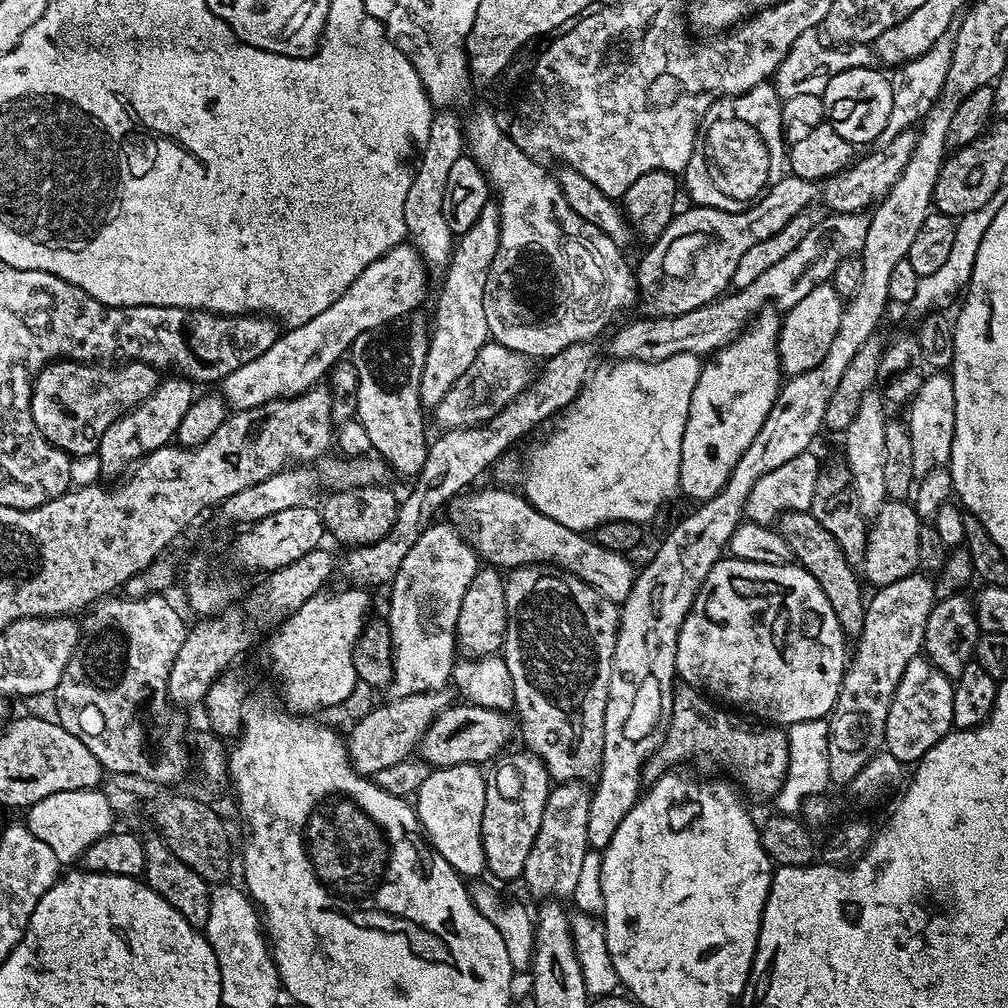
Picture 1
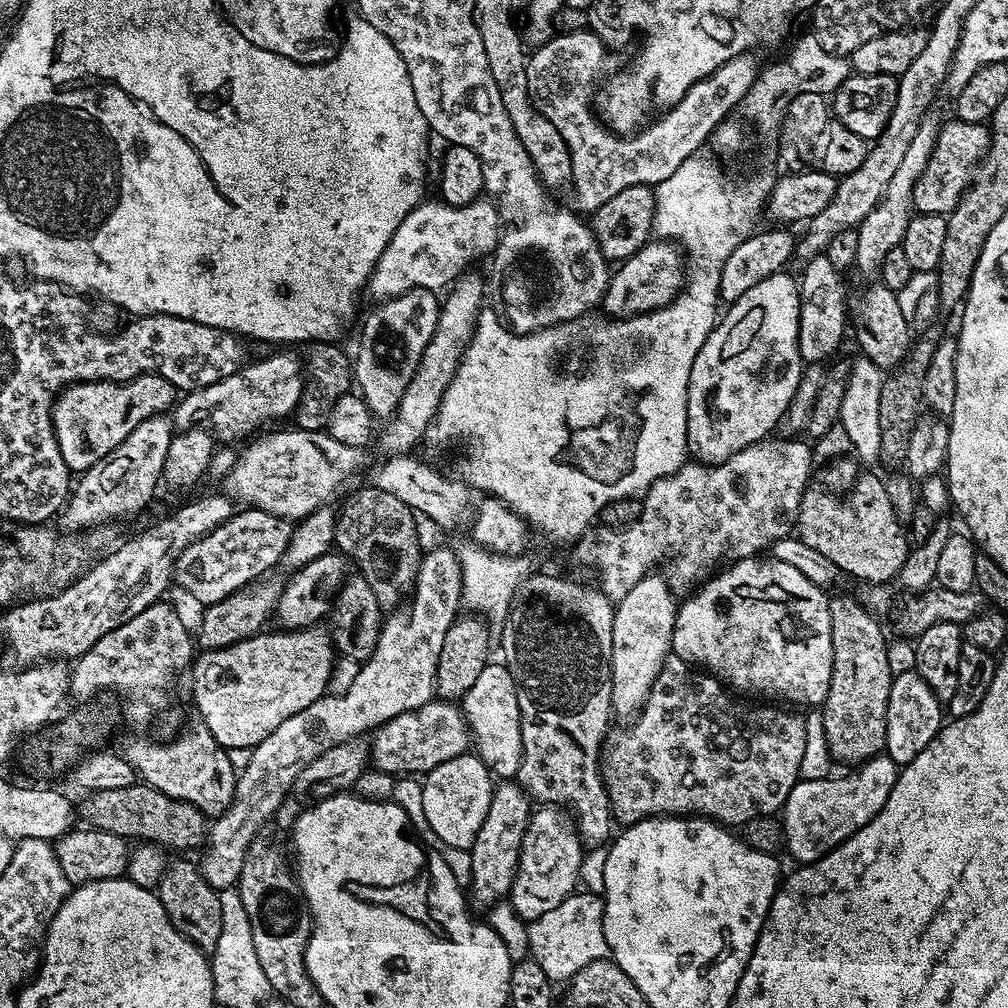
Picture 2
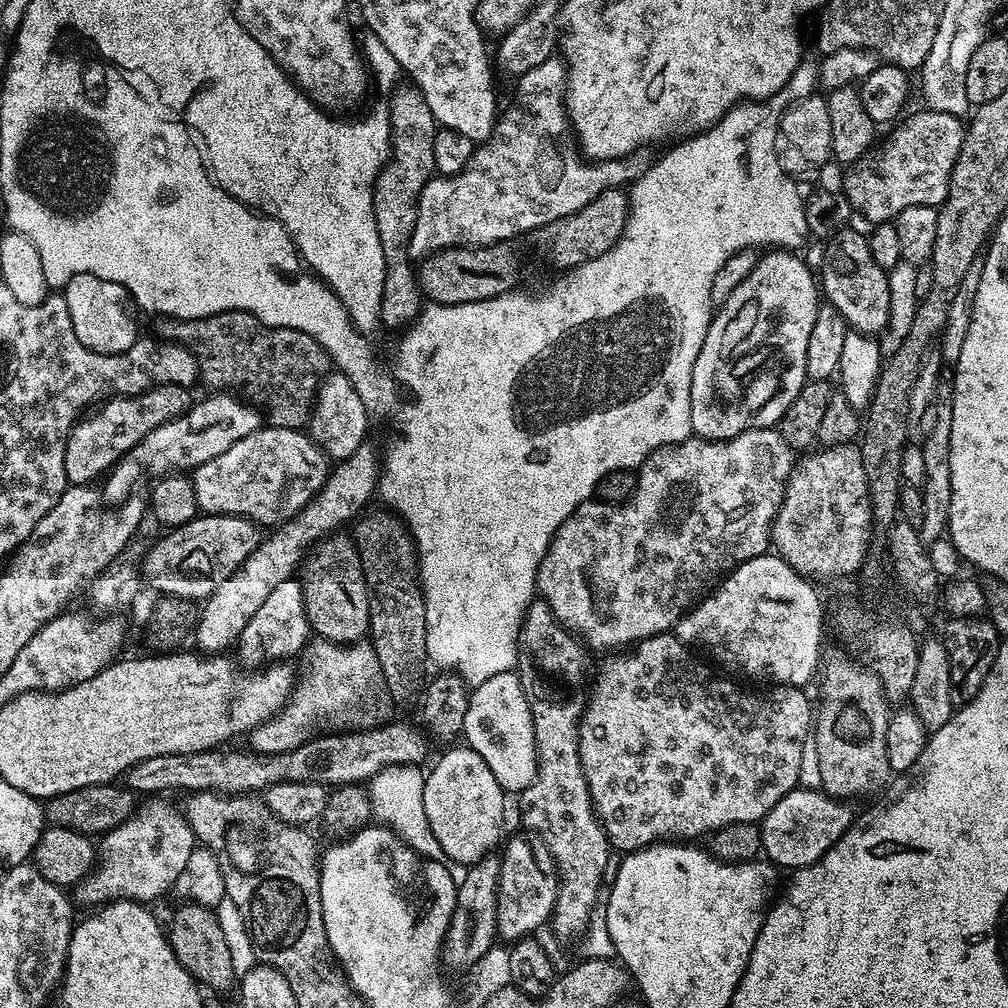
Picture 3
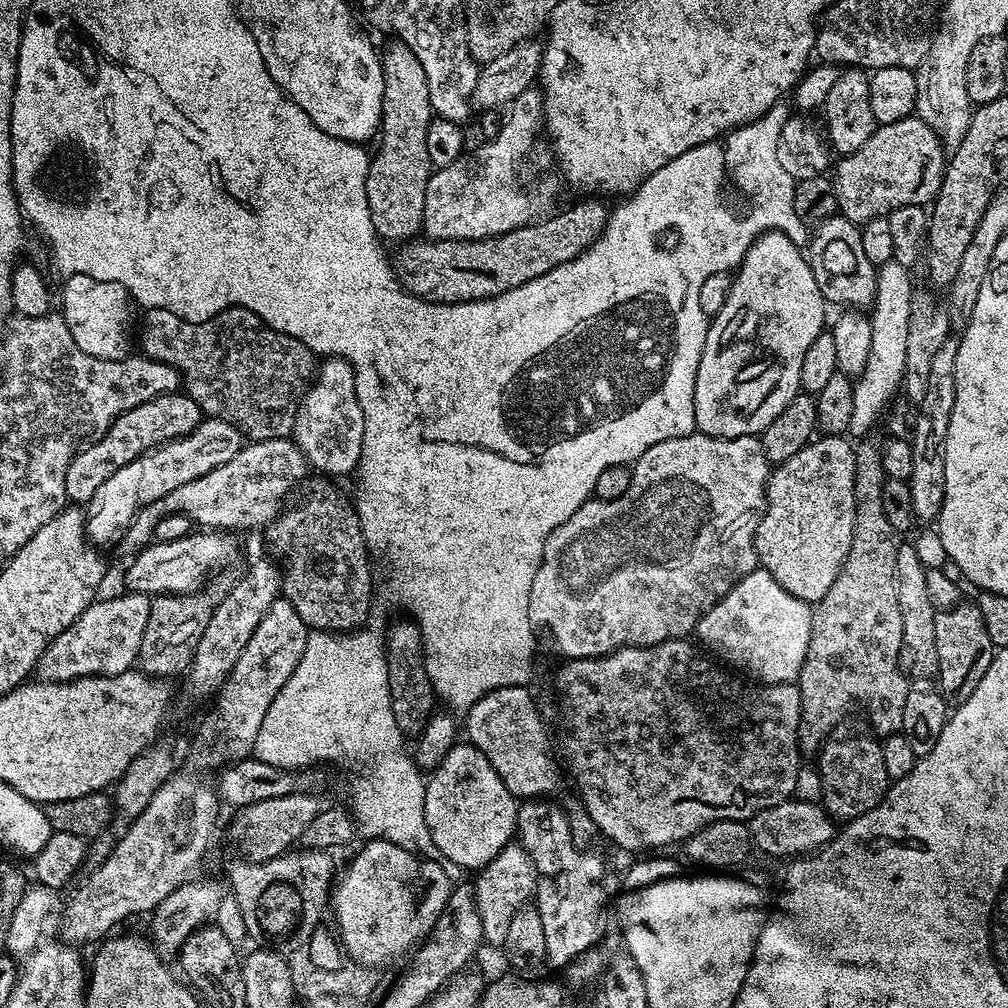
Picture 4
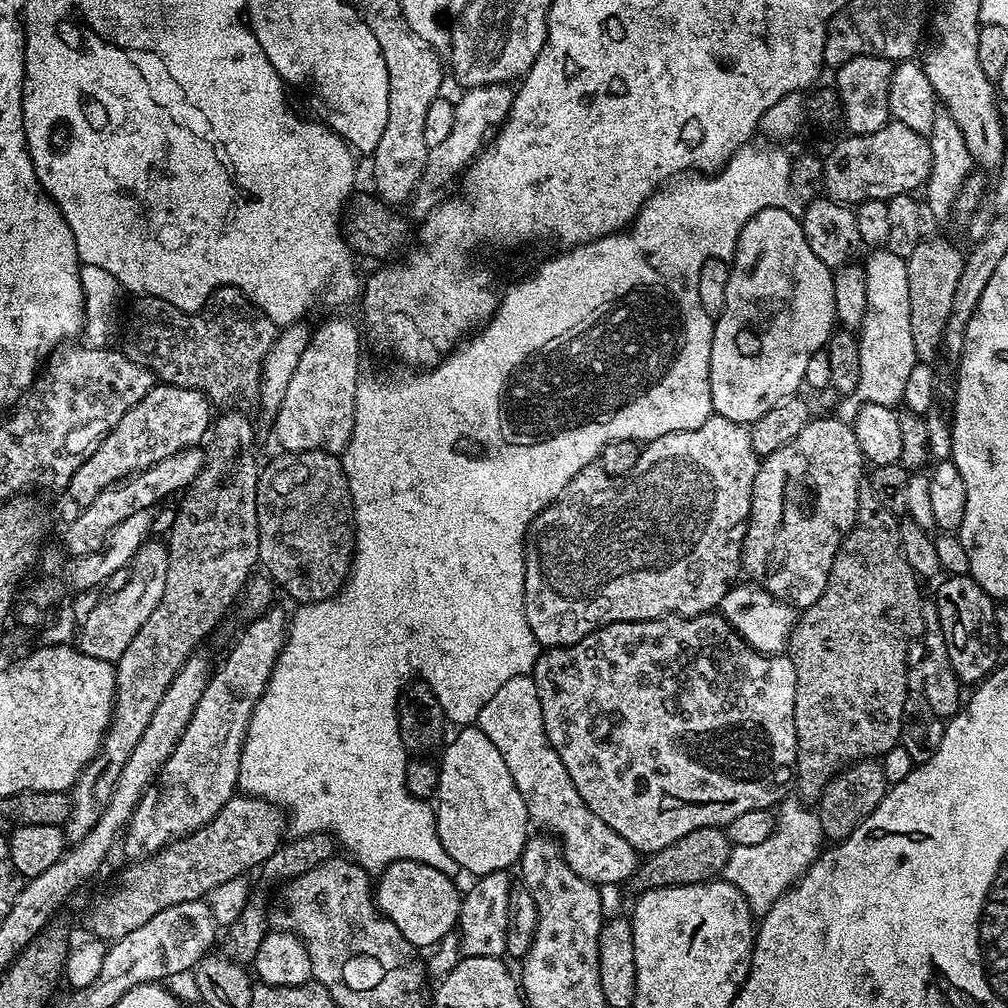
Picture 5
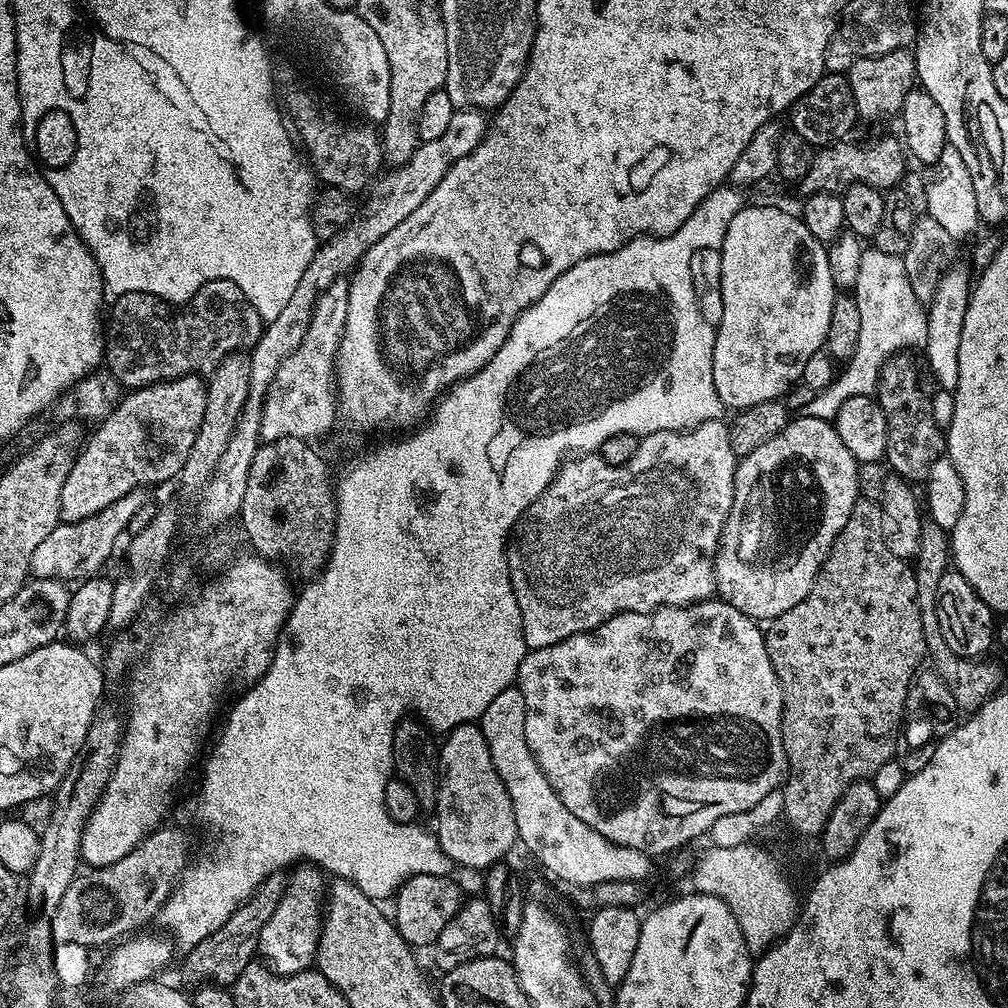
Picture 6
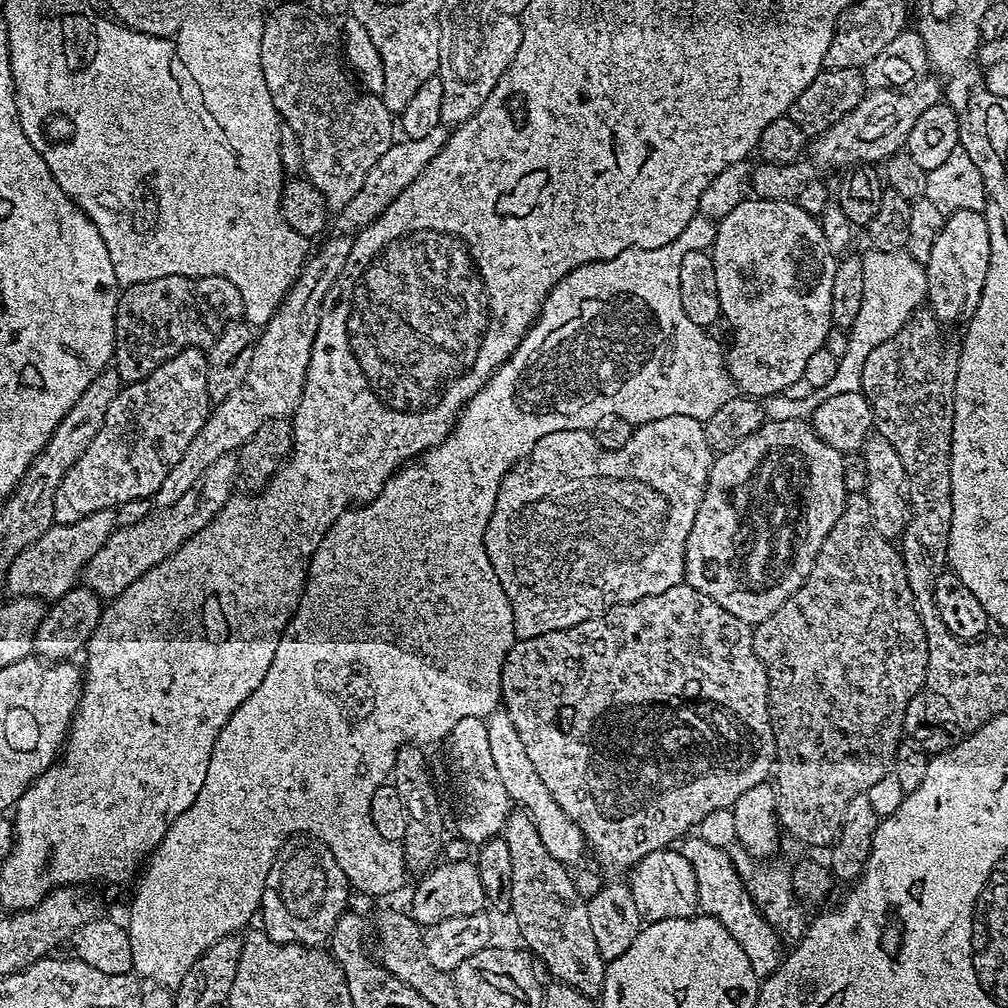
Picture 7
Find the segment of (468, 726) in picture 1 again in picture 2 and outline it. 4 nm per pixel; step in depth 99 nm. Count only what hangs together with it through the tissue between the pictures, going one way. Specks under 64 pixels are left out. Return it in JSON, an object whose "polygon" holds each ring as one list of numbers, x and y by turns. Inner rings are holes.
{"polygon":[[434,698,418,710,390,718,371,733,370,764,373,769,391,774,427,774,442,762,465,755,469,748,470,733,463,711,455,703]]}

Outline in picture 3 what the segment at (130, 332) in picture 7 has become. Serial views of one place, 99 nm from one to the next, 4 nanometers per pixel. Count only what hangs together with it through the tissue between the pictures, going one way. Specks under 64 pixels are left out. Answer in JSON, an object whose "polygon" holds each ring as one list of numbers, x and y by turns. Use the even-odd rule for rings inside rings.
{"polygon":[[220,312,204,320,174,320,164,318,159,321,159,335,174,340,191,349,200,366,199,379,205,380,212,390,236,390,232,388,253,388,256,392,276,392,276,406,266,412,266,420,274,428,295,428,304,430,312,419,313,405,324,378,331,373,332,363,328,352,310,334,293,328,275,328,263,324,248,312]]}

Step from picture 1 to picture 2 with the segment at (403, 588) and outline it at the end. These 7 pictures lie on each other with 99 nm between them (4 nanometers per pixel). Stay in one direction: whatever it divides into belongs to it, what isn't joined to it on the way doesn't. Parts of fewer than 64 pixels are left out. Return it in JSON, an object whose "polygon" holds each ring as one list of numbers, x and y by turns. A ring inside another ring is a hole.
{"polygon":[[432,548,423,553,420,557,420,569,416,575,416,583,410,593,410,601,412,600,412,605,409,606,405,612,400,612,401,610,392,610,383,617,382,623,380,625,380,637,378,638,378,646,374,650,374,654,368,660,363,661,359,665,360,668,356,672,356,677,348,684,348,689,345,690,341,696,332,696,333,694,325,694,318,698,318,702,310,702,310,706,306,706,306,710,298,710,298,714,290,714,290,718,286,718,286,722,282,722,282,726,278,726,278,730,274,730,266,738,262,738,262,742,258,742,255,748,251,749,247,753,248,761,244,764,244,769,241,767,239,769,238,775,236,777,236,792,233,794,232,803,228,805,220,816,215,817,211,821,210,827,206,832,206,843,203,845,200,860,198,859,198,867,202,878,206,878,206,882,212,888,217,890,221,888,233,887,239,881,240,871,244,865,244,858,248,853,248,847,254,843,257,839,256,831,259,830,260,826,276,811,280,808,280,803,283,802,287,796,290,796,292,792,292,784,296,781,296,776,300,773,301,768,305,764,314,762,322,754,326,754,326,750,330,750,330,746,338,746,342,742,347,740,352,740,356,736,364,736,369,730,375,730,384,724,390,718,394,718,398,714,406,714,410,710,418,710,418,706,423,704,428,704,434,699,434,693,436,690,436,671,438,670,438,654,442,654,443,638,446,636,447,630,450,629,452,623,454,623,458,617,458,613,462,608,462,601,460,599,460,591,462,590,462,574,460,573,460,557,455,551,451,552,448,548]]}

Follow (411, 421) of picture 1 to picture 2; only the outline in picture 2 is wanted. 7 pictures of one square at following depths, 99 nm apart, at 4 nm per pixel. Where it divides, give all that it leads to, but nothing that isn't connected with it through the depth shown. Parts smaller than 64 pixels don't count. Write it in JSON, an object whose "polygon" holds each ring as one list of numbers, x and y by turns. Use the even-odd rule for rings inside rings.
{"polygon":[[414,288,406,290,404,294,398,294,392,299,387,299,377,303,372,313,368,317,364,316,362,323,367,327,366,332,358,332,363,338,364,343,361,344,362,350,354,350,354,352,362,352,362,354,354,354,354,384,358,389,359,395,363,396,364,402,373,417,387,418,393,416,396,412,398,402,402,400,402,394,406,394,406,388,402,388,402,376,390,370,382,370,378,368,378,364,374,362,372,354,368,354,370,350,370,342,374,338,374,334,378,332,380,324,388,324,394,330,398,330,404,338,406,350,408,350,408,358,410,358,410,366,412,362,419,362,422,354,426,350,426,346,430,342,430,338,434,338,434,330,438,330,438,318,440,317,441,301,438,299,437,293,430,289]]}

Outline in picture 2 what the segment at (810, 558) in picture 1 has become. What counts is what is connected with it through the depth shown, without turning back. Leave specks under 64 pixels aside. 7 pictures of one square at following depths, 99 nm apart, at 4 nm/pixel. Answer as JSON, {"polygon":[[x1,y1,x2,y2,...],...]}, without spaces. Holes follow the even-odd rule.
{"polygon":[[832,596,828,602,830,610,830,626,832,627,832,677,830,690,822,705,826,742,833,761,848,766,859,766,873,756,879,756,885,751,887,699,890,698,890,688,894,677,894,669,888,661,888,644,884,641,884,632,877,617,863,603,860,604,852,596]]}

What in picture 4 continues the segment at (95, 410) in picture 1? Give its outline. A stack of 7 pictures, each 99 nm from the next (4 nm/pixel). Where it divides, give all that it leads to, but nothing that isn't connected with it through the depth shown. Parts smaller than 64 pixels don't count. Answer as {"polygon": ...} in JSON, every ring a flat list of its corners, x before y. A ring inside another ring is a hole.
{"polygon":[[180,390,165,392,163,396,155,396,152,400,142,402,138,406,120,413,112,421,107,431,96,438,101,438,101,440,93,439,91,441,91,443,93,442,92,448,82,449,83,447,81,447,73,455,70,466,66,470,67,499,80,506,87,505,89,498,94,494,94,490,98,490,98,486,102,486,102,482,106,482,106,478,110,478,112,471,120,468,126,462,130,462,135,456,147,452,148,449,157,444,191,432,201,419,202,413,196,400]]}

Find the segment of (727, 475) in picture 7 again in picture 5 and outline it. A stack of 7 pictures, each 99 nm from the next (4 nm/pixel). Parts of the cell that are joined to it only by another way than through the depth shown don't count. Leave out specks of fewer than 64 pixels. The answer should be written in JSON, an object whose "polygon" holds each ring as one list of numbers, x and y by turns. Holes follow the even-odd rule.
{"polygon":[[809,419,798,438,786,442,782,450,760,460,760,469,754,478,752,509,748,515,748,529,744,535,743,567,749,581,766,589,770,595,791,604,793,609,808,608,826,590,830,566,834,562,840,543,856,527,856,511,862,487,860,475,865,475,866,461,855,430,849,421]]}

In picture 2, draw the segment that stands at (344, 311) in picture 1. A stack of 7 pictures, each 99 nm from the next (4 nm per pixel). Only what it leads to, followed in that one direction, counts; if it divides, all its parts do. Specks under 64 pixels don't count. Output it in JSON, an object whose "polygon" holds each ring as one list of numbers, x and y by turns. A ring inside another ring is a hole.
{"polygon":[[481,196,462,207,452,207,441,200,421,201,421,204,412,208,410,214,399,223,398,230,394,232,393,238,390,238,390,242,387,243,367,282,367,293,371,294,375,301,383,302,414,288,441,291,440,288,449,287,452,281,471,265,468,263,474,258,484,254,491,255,495,251,501,231,502,221,499,217,499,209,487,197],[280,350,277,356,268,356,257,364,245,363,234,374,214,382,214,386,196,388,187,393,175,405,175,427,180,430,187,429,203,425,206,422,203,420,208,420,207,427,217,441,232,442,228,440,243,441,246,438,243,436,267,420,291,417,302,403,306,376,302,371,301,357,299,360,288,352,291,351]]}

